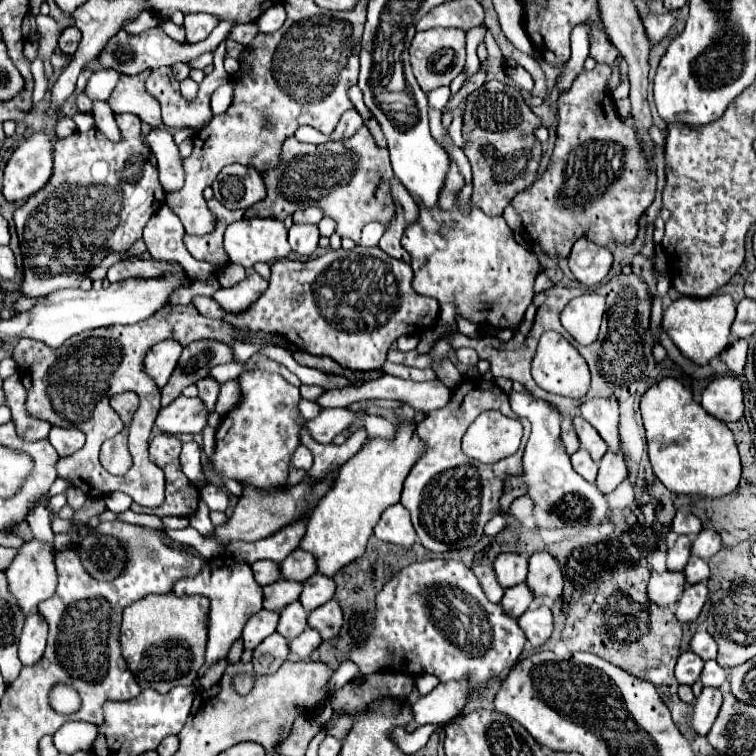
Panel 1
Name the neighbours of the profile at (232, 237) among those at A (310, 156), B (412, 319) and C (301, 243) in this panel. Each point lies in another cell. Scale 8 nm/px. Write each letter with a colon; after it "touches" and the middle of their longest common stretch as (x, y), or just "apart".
A: touches (239, 220)
B: touches (278, 260)
C: touches (288, 241)

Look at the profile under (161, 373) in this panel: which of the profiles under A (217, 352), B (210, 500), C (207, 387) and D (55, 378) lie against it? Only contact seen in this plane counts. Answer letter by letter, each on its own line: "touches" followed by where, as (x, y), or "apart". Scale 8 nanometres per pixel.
A: touches (174, 367)
B: apart
C: apart
D: touches (149, 350)

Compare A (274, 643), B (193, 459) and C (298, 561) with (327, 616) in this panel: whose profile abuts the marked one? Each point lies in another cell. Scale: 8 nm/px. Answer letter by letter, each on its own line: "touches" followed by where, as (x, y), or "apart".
A: apart
B: apart
C: apart

